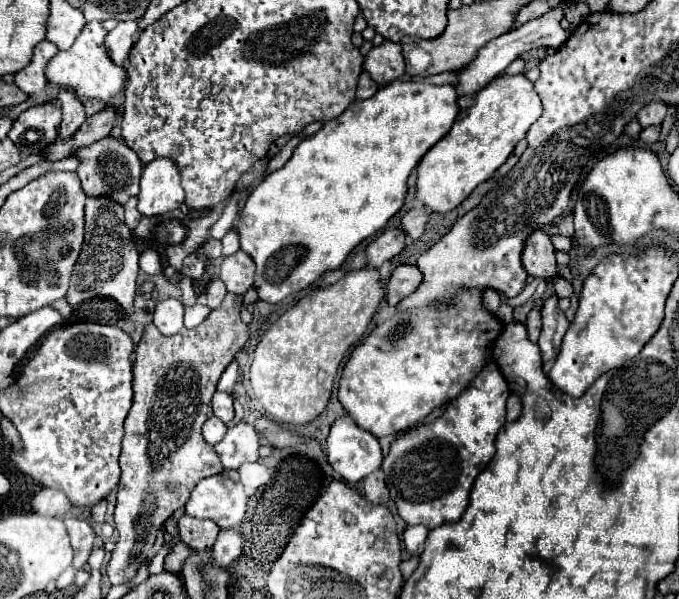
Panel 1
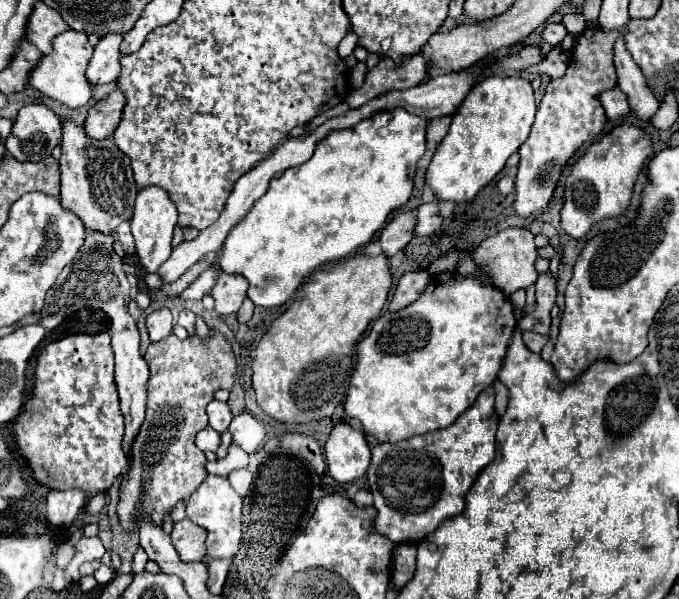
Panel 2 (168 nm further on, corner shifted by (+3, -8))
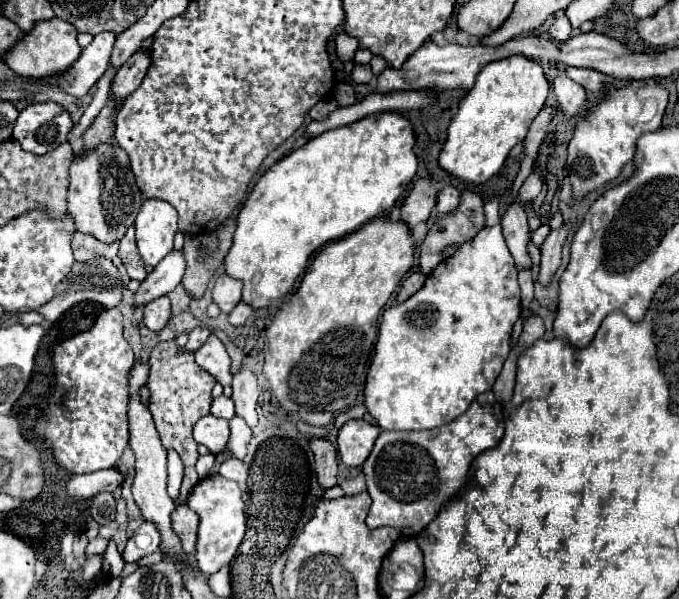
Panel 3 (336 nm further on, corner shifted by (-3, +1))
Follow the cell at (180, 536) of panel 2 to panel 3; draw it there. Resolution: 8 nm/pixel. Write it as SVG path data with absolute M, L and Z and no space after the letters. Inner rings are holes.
M178 505L172 513L172 529L182 541L182 549L194 555L194 541L198 541L198 515L188 505Z

